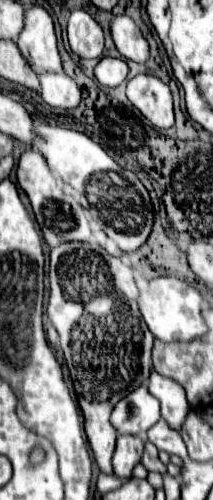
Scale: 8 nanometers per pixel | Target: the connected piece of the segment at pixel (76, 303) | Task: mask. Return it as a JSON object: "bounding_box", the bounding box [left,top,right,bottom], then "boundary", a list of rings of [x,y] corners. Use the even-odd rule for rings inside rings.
{"bounding_box":[47,241,155,473],"boundary":[[[67,241],[51,249],[51,295],[47,317],[59,333],[61,349],[71,371],[77,401],[85,419],[85,433],[95,461],[103,473],[111,471],[117,431],[111,425],[111,409],[127,393],[147,385],[151,373],[151,349],[155,337],[145,327],[137,309],[137,287],[111,281],[111,269],[101,269],[99,245]]]}

